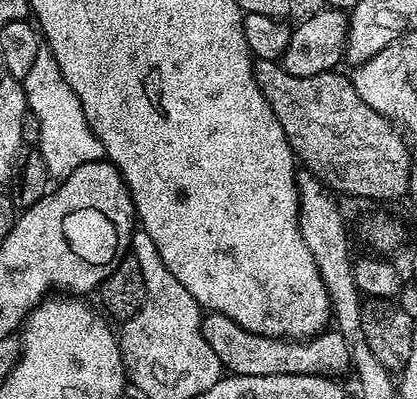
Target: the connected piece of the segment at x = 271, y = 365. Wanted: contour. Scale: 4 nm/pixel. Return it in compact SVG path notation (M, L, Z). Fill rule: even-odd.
M209 312L201 318L200 328L207 345L217 354L220 366L229 374L240 376L262 376L262 375L282 375L282 374L312 374L338 375L351 366L349 347L344 337L336 329L328 329L307 340L290 340L266 337L264 334L250 333L244 330L237 322L230 320L224 314Z

